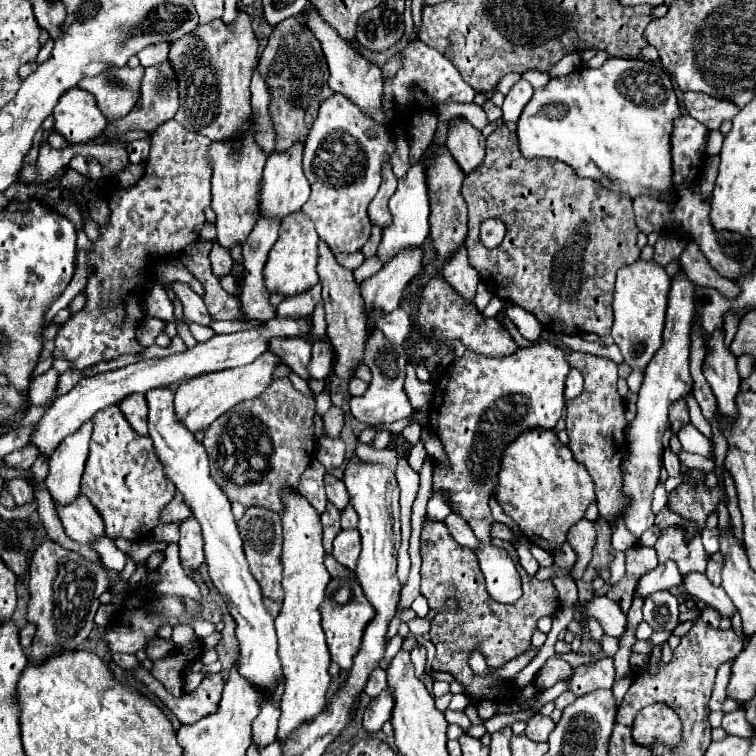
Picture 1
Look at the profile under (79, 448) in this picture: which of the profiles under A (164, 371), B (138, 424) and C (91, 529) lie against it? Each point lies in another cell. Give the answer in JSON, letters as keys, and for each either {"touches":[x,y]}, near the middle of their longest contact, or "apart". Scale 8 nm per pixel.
{"A":{"touches":[67,435]},"B":"apart","C":{"touches":[68,502]}}

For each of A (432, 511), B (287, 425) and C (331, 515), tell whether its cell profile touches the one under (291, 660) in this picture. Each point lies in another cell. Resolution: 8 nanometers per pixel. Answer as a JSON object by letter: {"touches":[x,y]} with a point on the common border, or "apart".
{"A":"apart","B":{"touches":[281,497]},"C":{"touches":[322,534]}}

